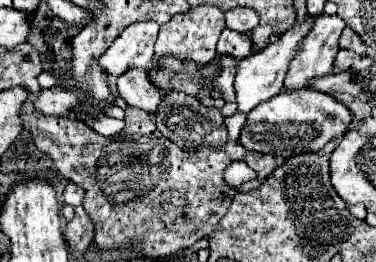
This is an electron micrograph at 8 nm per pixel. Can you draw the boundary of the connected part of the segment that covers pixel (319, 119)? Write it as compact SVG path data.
M311 88L285 90L269 98L267 102L261 102L261 106L255 106L247 114L247 122L241 130L239 142L253 152L289 158L293 154L321 150L329 140L345 134L351 126L351 120L353 114L349 112L349 108L325 92L317 92Z

